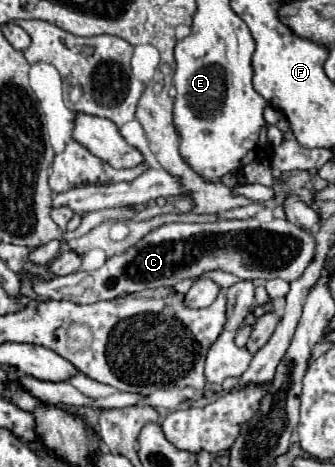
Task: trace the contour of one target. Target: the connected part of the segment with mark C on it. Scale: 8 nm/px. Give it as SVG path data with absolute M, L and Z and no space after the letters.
M249 218L249 220L217 220L211 224L165 224L157 228L155 232L147 234L137 246L133 246L125 254L109 258L105 266L99 268L97 272L73 272L67 276L55 276L49 282L33 278L33 282L35 282L35 292L45 300L69 300L75 304L95 304L101 300L113 300L121 294L173 286L185 278L197 280L205 272L211 272L211 270L223 270L223 272L239 276L241 280L281 278L287 282L293 282L303 274L305 266L313 258L313 252L315 252L313 234L307 234L305 230L291 224L289 220L279 220L279 218L273 218L271 222L259 222L255 218Z

